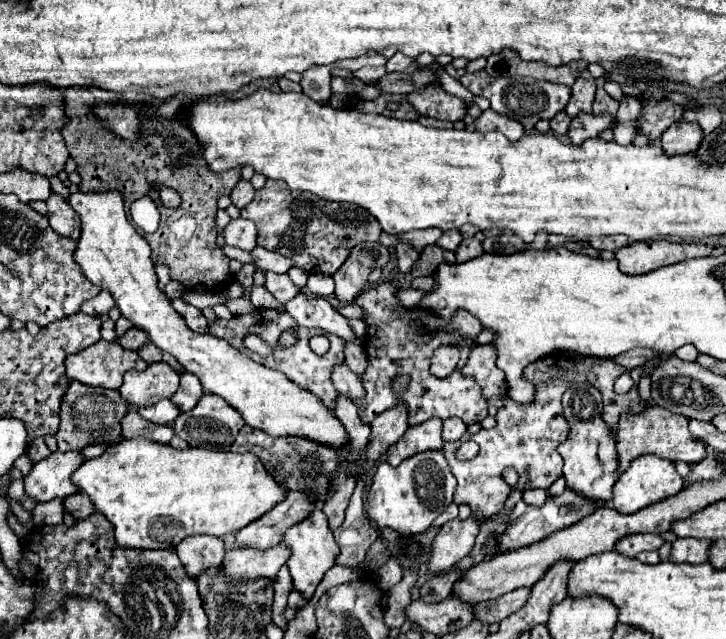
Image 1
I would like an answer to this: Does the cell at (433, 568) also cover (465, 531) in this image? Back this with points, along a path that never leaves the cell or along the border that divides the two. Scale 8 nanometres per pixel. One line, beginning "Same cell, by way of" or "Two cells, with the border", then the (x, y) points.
Same cell, by way of (455, 554)

